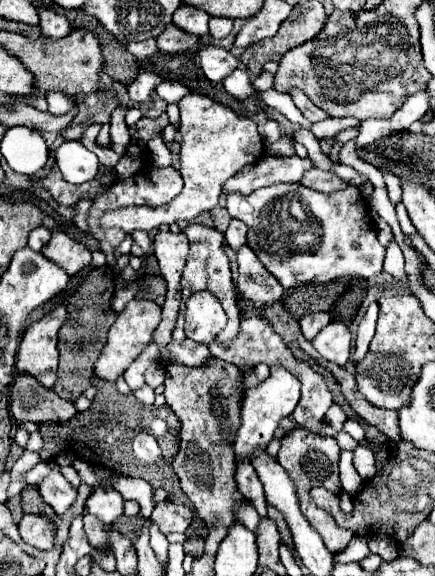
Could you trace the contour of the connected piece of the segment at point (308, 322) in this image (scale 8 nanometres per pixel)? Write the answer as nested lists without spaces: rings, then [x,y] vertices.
[[[322,312],[322,314],[308,314],[304,318],[300,318],[300,328],[306,340],[312,340],[326,324],[330,322],[330,314]]]

